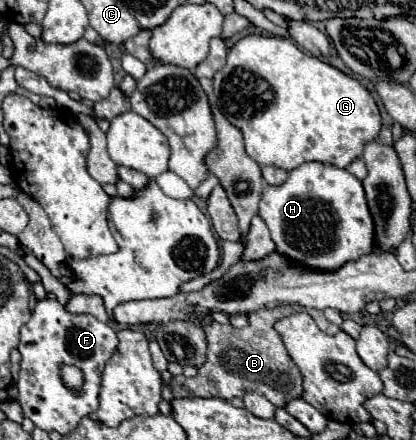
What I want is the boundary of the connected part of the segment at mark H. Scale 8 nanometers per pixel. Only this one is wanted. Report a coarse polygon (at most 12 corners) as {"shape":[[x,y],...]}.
{"shape":[[321,162],[265,186],[277,252],[337,270],[375,250],[361,182]]}

